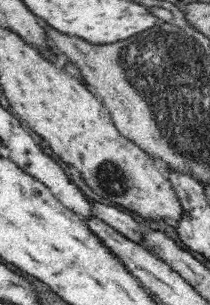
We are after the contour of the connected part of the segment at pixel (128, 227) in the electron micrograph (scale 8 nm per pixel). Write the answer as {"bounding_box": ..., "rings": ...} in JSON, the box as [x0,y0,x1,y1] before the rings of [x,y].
{"bounding_box":[89,199,144,246],"rings":[[[89,199],[89,202],[94,216],[98,216],[107,225],[116,229],[121,235],[144,246],[143,230],[133,217],[118,210],[118,208],[111,203],[105,205],[92,199]]]}

